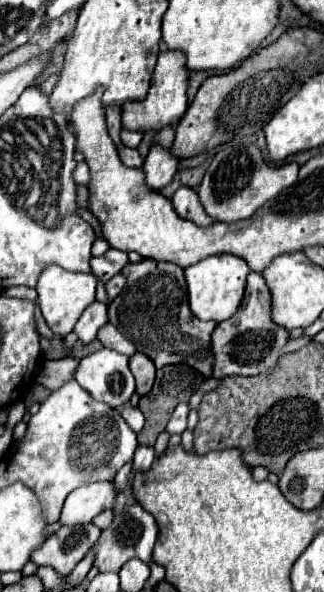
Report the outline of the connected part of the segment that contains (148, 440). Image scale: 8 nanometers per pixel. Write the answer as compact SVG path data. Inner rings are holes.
M172 364L172 366L164 366L156 372L156 382L154 382L154 388L148 396L140 398L140 410L144 412L146 416L146 426L142 428L142 432L138 434L138 442L142 446L154 446L156 438L160 432L164 432L166 428L166 420L170 420L174 408L180 404L180 402L188 402L190 396L194 392L198 392L204 384L204 376L200 372L196 372L194 368L186 366L186 364Z

